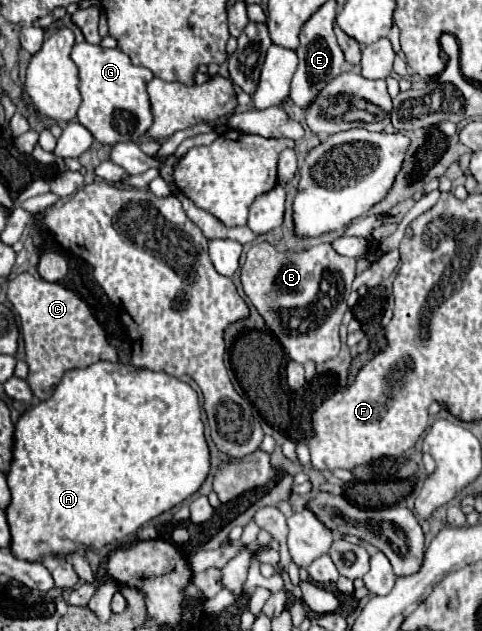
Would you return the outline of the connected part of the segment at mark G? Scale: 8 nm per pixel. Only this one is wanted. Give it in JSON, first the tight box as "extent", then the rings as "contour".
{"extent":[71,43,153,143],"contour":[[[77,43],[73,47],[71,59],[79,67],[79,93],[83,99],[77,113],[79,123],[87,127],[99,143],[137,143],[153,125],[151,103],[145,91],[145,85],[153,79],[153,73],[145,67],[133,65],[121,49],[103,49],[101,45],[91,43]]]}

